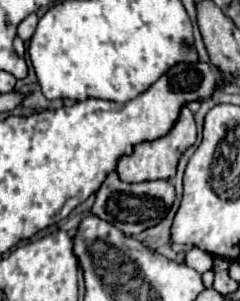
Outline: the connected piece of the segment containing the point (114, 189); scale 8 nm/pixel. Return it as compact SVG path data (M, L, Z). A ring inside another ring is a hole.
M116 171L108 173L108 177L104 179L104 183L100 185L100 189L96 191L96 201L92 205L92 213L100 219L104 219L106 223L118 227L122 233L126 235L134 235L134 233L142 233L144 229L156 225L162 215L168 213L168 209L174 203L174 187L168 181L142 181L142 183L126 183L118 177Z

